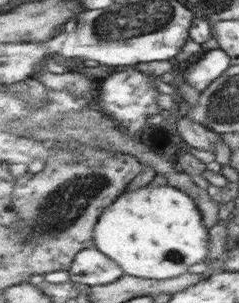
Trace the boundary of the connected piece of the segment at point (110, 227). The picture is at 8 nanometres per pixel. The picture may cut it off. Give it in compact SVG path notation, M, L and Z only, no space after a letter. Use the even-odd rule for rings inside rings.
M171 184L131 186L101 215L96 226L96 247L117 261L129 276L147 280L169 280L188 274L195 264L204 264L211 248L209 228L203 224L205 209L188 192Z

